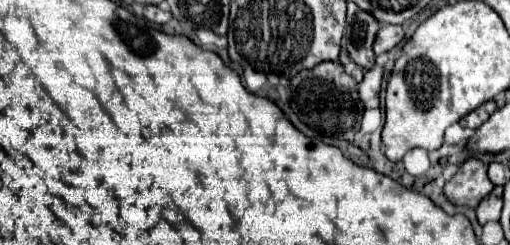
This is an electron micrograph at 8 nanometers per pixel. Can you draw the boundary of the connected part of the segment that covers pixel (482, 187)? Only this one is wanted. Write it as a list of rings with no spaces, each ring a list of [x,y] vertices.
[[[467,158],[457,174],[445,184],[445,196],[455,206],[477,208],[477,204],[493,190],[487,178],[487,166],[477,158]]]

